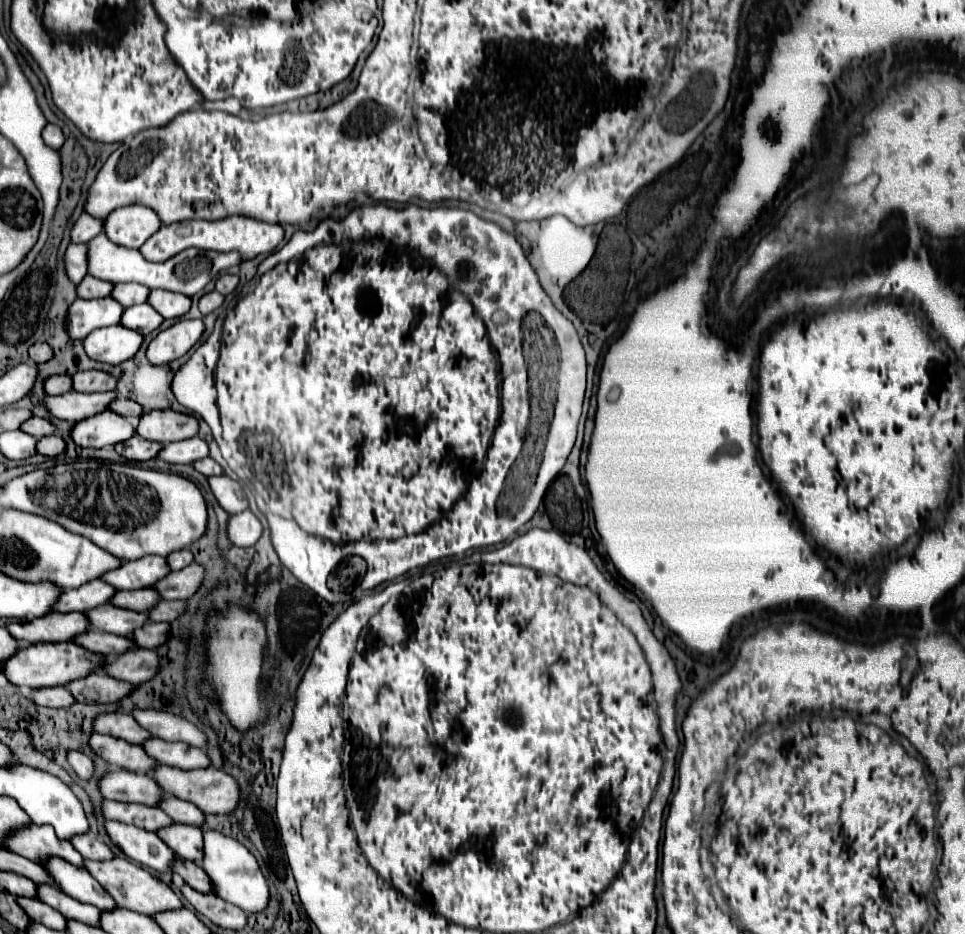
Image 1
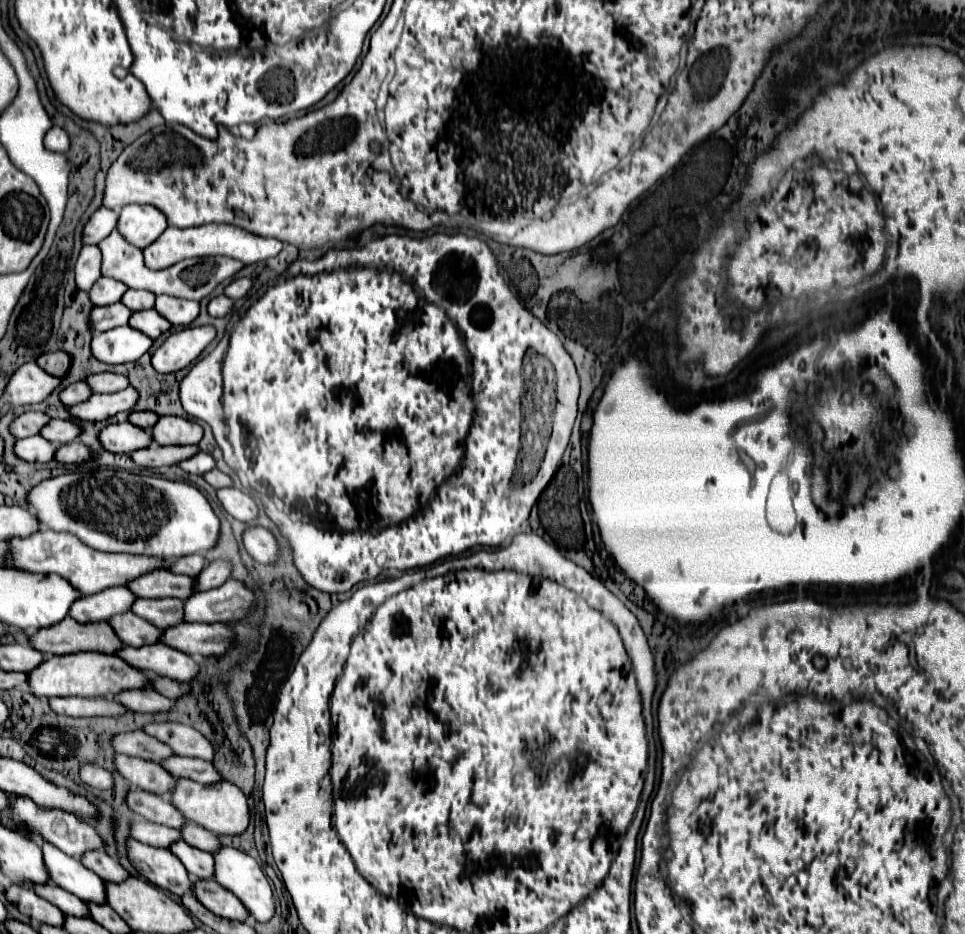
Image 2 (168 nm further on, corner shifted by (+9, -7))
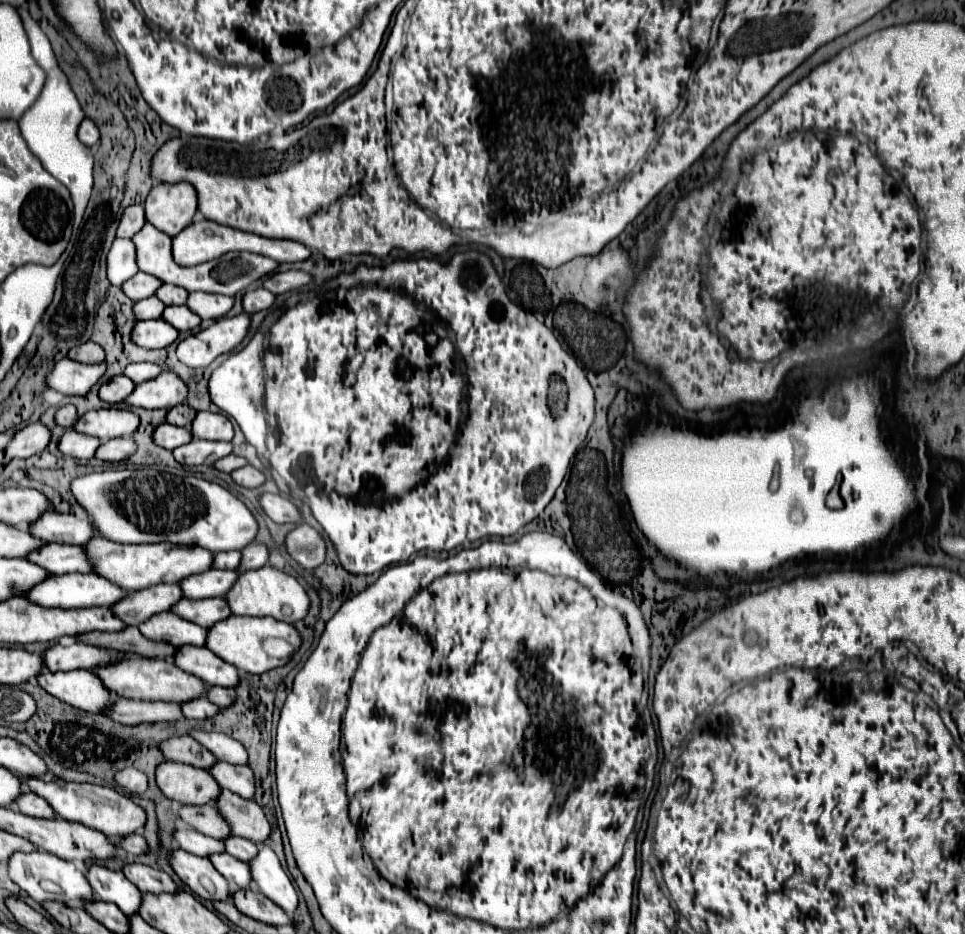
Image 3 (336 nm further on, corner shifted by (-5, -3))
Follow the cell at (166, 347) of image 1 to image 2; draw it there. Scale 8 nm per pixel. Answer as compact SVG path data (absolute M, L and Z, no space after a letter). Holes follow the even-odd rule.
M210 325L186 327L172 333L152 355L152 367L158 373L174 373L190 365L214 339L216 331Z

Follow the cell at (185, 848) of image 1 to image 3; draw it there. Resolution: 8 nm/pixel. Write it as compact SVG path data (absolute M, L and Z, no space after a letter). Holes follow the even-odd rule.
M216 853L210 855L212 865L224 875L224 879L232 885L236 885L236 889L250 889L252 887L252 879L250 879L250 865L244 861L234 859L228 853Z

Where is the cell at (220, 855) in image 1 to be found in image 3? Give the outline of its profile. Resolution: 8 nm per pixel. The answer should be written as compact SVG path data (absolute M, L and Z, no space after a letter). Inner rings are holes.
M268 845L260 847L258 857L254 857L250 861L250 869L252 869L256 887L268 899L278 903L288 915L294 915L294 911L298 907L298 891L296 891L292 879L288 877L288 873L284 871L280 859Z

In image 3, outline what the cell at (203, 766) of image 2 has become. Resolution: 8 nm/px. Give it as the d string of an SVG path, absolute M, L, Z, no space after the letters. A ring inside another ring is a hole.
M220 761L210 769L210 773L222 789L228 789L240 795L242 799L254 799L254 773L250 779L248 765L230 765L230 763Z

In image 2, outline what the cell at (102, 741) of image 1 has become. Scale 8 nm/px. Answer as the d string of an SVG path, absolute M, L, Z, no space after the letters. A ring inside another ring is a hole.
M116 753L114 763L116 763L116 771L138 789L156 795L168 795L174 787L174 777L154 761L132 759L128 755Z

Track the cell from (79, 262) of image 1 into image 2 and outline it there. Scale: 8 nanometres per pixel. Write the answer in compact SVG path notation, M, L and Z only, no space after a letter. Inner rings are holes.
M84 245L76 265L74 265L76 285L84 291L92 287L92 283L100 277L100 249L96 245Z

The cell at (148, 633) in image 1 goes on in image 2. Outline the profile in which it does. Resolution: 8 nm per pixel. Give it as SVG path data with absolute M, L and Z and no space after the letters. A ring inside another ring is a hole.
M180 623L160 635L160 643L192 657L222 655L228 649L232 631L224 623Z

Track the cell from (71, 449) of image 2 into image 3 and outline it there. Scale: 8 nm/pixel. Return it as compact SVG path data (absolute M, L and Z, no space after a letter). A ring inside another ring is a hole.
M118 437L118 439L110 439L108 443L104 443L96 457L102 461L124 461L128 457L132 457L136 453L136 441L132 437Z

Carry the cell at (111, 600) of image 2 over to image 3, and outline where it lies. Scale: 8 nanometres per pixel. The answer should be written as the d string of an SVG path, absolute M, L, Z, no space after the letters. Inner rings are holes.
M154 585L130 593L126 599L118 601L112 611L124 619L124 623L138 627L152 615L170 611L180 599L184 599L184 595L178 585Z

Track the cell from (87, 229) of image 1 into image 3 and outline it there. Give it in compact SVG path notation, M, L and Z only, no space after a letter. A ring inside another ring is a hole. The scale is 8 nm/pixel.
M130 205L122 219L120 219L120 225L118 225L118 233L116 237L126 237L126 239L132 239L146 223L146 215L144 215L144 207L142 205Z

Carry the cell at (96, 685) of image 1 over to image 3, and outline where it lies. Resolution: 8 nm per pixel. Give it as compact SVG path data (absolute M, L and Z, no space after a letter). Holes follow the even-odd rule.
M202 697L202 699L182 703L182 711L188 719L210 719L220 711L220 707L214 705L212 701L208 701L206 697Z

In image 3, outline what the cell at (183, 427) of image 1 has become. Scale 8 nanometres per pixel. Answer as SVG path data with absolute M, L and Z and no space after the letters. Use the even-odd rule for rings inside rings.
M200 411L192 423L192 433L196 439L208 441L232 441L234 427L226 415Z

